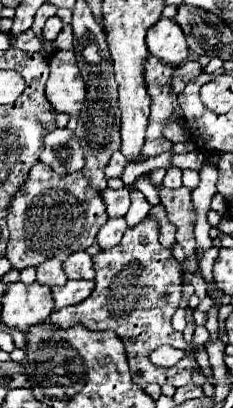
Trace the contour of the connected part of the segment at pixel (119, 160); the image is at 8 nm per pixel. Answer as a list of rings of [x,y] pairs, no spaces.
[[[116,151],[112,155],[108,167],[106,167],[106,177],[120,177],[122,171],[124,171],[124,167],[126,167],[126,157],[120,151]]]

